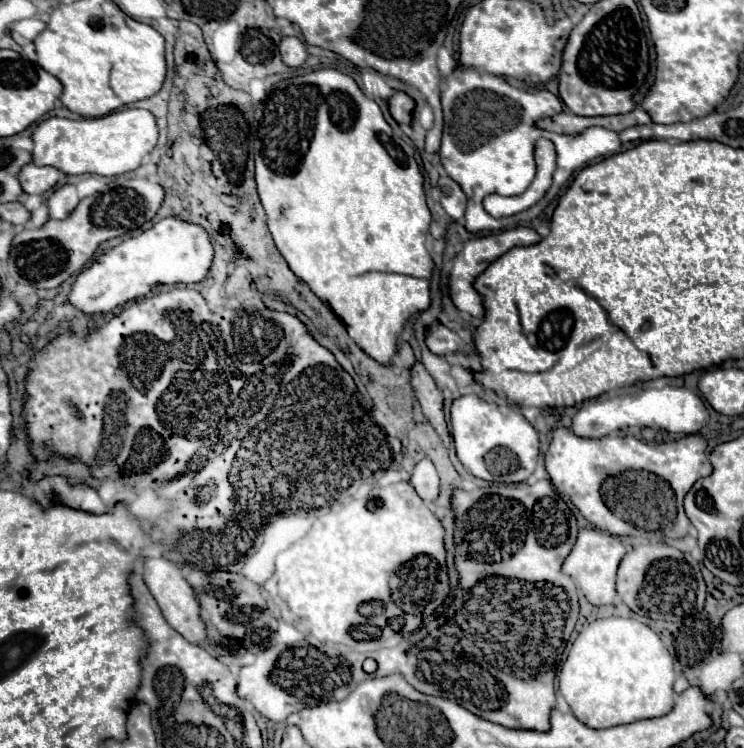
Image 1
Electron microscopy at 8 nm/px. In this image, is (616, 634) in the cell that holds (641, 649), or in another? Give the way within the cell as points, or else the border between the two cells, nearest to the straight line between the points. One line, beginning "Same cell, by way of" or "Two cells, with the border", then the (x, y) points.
Same cell, by way of (629, 636)

